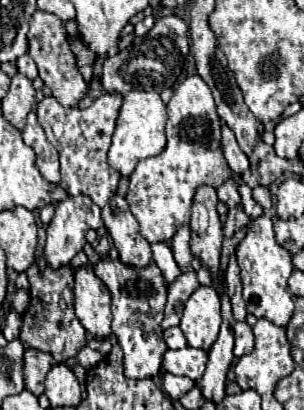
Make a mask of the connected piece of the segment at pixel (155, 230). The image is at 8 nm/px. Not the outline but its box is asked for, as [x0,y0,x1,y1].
[126,76,264,242]

